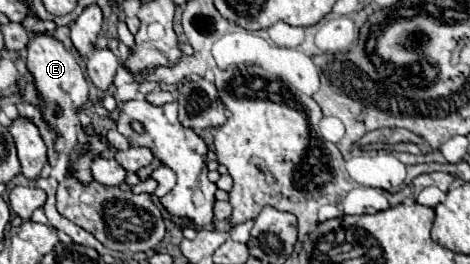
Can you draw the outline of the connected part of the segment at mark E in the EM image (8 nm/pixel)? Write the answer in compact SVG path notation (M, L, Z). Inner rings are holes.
M32 34L28 42L28 70L32 72L36 88L42 96L40 108L44 110L44 120L56 132L56 152L68 154L68 164L74 170L74 178L80 182L92 182L90 164L98 154L102 154L104 142L98 136L88 136L78 124L78 108L88 100L88 84L76 56L68 52L60 40L46 34ZM84 142L90 142L90 152L80 156Z

